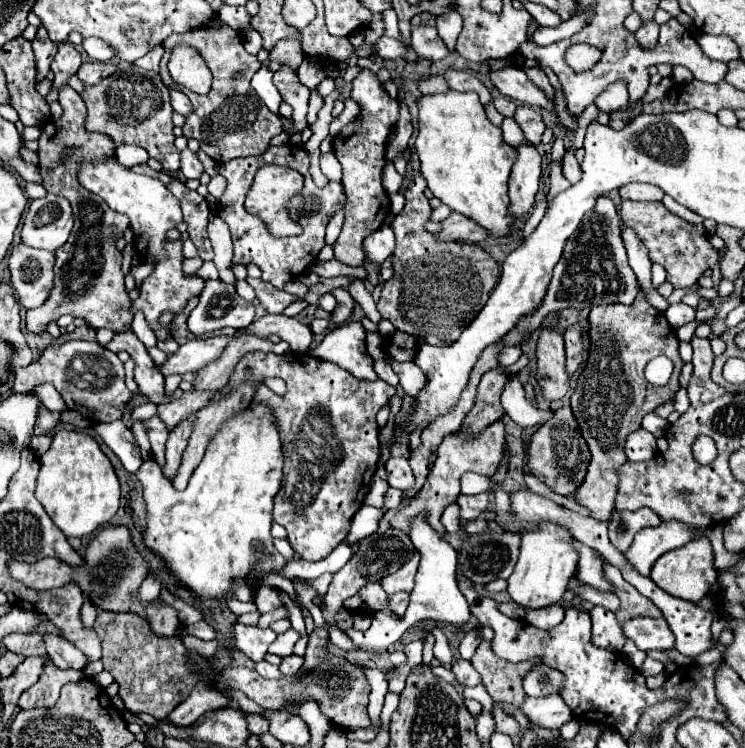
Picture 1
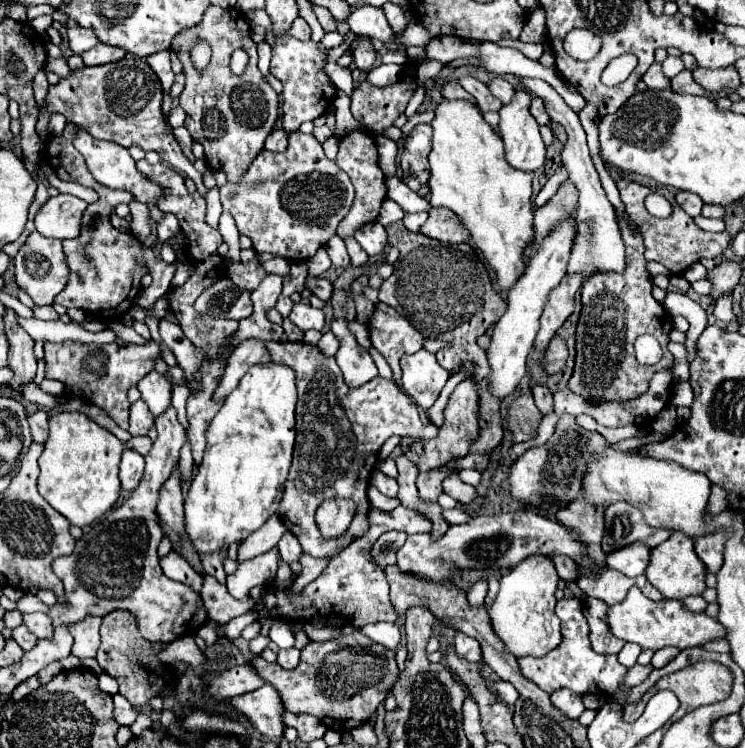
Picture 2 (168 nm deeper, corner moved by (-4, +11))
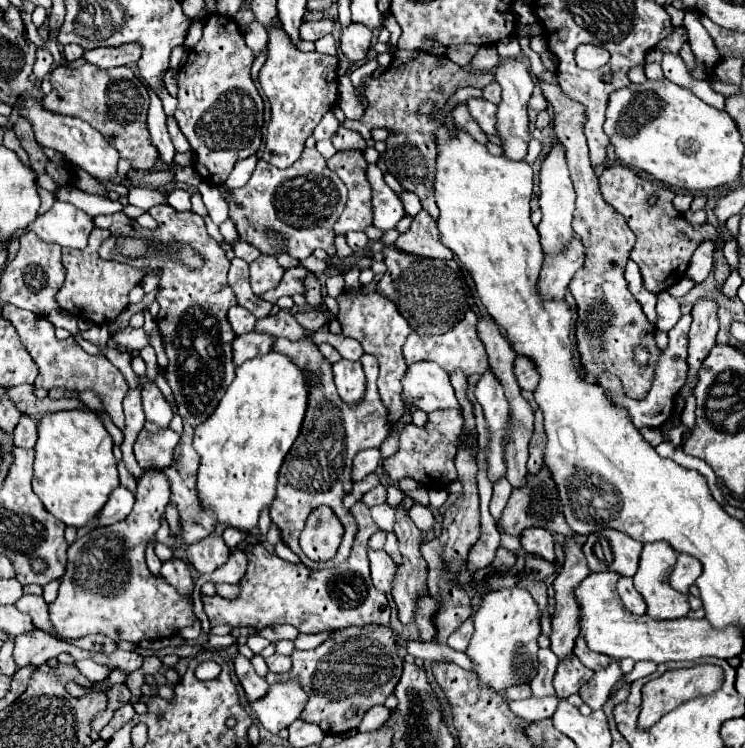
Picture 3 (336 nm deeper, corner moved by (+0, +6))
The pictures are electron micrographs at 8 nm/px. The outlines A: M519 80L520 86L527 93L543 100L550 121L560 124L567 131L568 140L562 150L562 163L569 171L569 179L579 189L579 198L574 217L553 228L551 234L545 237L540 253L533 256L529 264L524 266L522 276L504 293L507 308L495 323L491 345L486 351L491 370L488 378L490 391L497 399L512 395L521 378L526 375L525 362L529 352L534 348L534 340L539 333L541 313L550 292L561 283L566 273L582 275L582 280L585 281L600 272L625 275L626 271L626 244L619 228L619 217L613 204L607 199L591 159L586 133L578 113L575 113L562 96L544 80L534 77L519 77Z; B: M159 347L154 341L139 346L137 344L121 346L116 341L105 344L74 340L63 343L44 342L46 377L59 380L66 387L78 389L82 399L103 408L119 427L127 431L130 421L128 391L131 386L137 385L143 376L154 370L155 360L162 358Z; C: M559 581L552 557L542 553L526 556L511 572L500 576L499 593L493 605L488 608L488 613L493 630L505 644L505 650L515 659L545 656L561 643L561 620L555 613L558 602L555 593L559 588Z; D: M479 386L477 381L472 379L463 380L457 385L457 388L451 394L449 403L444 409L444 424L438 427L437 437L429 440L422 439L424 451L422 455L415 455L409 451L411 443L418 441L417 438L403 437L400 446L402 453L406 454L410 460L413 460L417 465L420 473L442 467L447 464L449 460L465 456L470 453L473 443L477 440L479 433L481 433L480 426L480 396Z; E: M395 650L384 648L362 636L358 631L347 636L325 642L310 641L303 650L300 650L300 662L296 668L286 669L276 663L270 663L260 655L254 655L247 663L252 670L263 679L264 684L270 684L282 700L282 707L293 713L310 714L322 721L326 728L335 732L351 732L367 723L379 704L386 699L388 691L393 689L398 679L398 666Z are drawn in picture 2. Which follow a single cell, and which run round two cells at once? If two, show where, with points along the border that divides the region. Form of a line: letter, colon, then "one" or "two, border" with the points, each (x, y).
A: two, border (573, 218), (573, 239), (569, 247), (569, 257), (566, 264), (567, 272)
B: one
C: one
D: one
E: one

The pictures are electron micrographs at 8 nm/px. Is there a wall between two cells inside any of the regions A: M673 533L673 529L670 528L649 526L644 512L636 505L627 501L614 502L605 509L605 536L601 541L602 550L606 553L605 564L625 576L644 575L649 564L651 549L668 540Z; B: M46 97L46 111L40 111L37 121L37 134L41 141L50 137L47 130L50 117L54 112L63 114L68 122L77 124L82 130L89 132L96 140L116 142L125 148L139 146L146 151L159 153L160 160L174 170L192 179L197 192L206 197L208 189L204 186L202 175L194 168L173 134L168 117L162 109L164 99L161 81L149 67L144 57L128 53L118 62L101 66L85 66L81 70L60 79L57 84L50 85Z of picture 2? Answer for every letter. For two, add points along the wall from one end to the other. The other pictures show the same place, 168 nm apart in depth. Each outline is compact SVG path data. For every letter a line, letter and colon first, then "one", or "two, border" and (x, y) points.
A: two, border (652, 547), (641, 541), (634, 541), (606, 553)
B: one

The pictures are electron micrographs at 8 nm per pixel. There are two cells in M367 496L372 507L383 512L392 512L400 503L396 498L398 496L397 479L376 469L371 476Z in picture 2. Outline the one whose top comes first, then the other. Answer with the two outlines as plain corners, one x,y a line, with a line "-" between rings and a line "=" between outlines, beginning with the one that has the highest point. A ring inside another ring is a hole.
378,469
373,472
370,485
376,486
384,496
390,496
390,498
396,498
398,496
397,479
387,476
=
372,485
368,487
367,496
370,505
378,510
382,510
383,512
392,512
400,503
398,498
384,496
376,486

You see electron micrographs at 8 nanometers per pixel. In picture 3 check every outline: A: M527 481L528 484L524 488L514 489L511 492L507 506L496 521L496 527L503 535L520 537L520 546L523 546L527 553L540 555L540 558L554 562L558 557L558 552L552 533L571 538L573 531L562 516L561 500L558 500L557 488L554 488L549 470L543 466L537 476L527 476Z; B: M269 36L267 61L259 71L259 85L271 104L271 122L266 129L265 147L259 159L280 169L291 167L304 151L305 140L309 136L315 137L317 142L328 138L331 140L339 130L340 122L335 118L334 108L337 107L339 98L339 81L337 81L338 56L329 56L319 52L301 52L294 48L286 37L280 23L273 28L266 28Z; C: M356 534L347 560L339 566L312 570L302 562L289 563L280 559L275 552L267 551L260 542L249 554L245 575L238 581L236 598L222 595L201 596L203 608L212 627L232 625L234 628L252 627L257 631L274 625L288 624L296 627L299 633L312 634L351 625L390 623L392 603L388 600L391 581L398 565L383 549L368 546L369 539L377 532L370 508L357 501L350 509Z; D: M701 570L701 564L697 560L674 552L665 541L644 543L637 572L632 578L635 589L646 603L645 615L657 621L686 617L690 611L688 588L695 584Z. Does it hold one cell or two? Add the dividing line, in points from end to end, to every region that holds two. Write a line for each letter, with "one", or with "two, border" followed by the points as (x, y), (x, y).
A: two, border (551, 533), (541, 526), (528, 526), (520, 533), (520, 536)
B: two, border (333, 108), (320, 119), (312, 130), (312, 134)
C: two, border (368, 546), (365, 549), (365, 556), (369, 565), (369, 579), (375, 588), (386, 594)
D: two, border (678, 554), (666, 579), (667, 583), (675, 591), (687, 594)

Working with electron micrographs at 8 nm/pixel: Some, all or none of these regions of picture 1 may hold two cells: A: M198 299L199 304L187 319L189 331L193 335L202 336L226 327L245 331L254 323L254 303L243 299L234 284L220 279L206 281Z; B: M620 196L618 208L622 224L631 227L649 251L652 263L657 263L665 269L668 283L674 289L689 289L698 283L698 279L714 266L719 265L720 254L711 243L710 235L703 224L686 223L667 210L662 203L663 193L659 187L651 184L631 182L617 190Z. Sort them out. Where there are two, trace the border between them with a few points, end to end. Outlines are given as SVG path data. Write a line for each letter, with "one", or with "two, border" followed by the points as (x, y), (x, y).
A: one
B: two, border (620, 200), (641, 201), (661, 202)

